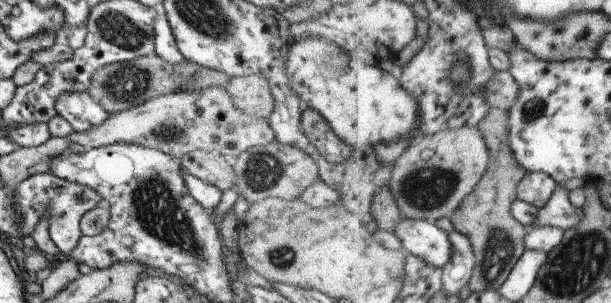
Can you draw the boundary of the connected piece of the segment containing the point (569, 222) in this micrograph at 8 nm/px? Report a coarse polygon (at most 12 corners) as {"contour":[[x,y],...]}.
{"contour":[[558,183],[554,196],[539,210],[532,226],[567,231],[582,222],[585,207],[572,202]]}

